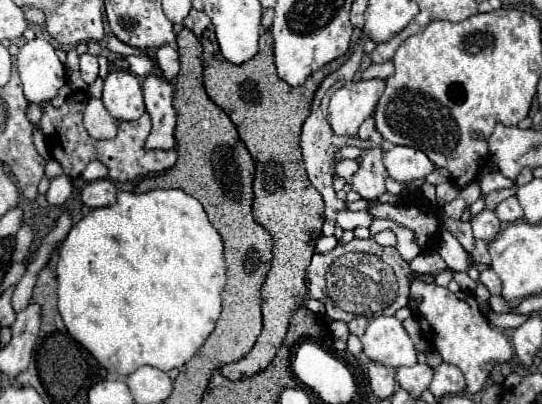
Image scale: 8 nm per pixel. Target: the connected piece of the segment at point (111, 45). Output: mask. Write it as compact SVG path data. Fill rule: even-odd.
M109 36L109 38L107 38L107 48L113 50L113 52L117 52L117 54L121 54L121 56L131 56L131 54L151 54L149 50L141 50L141 48L129 46L129 44L117 40L115 36Z

